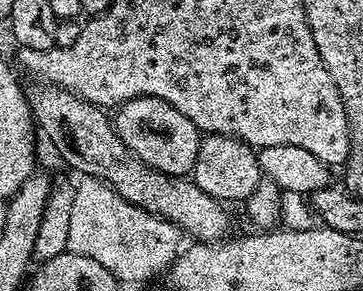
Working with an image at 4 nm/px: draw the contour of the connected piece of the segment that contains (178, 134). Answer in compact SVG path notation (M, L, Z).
M138 95L128 103L120 103L113 115L115 132L128 149L147 167L172 177L187 177L195 170L201 132L173 105L157 97Z

